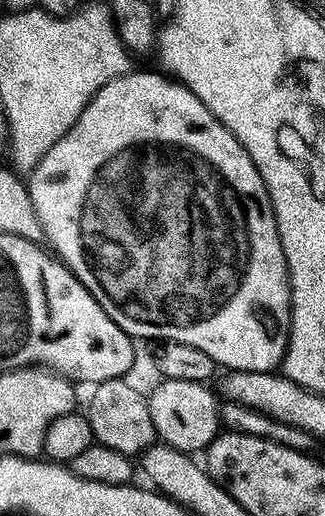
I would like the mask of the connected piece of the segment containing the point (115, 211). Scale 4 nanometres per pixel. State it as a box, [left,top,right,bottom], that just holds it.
[27,69,291,371]

